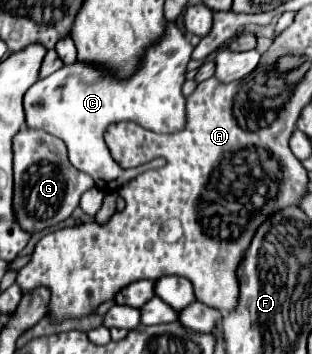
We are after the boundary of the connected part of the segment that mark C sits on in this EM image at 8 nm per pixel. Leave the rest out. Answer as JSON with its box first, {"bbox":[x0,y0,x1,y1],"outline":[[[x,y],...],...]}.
{"bbox":[23,21,193,193],"outline":[[[169,21],[159,41],[155,41],[155,45],[147,47],[147,51],[143,53],[139,69],[125,79],[115,77],[115,73],[103,69],[97,63],[85,63],[77,59],[75,63],[63,65],[53,75],[39,79],[25,93],[23,107],[25,107],[27,127],[43,129],[63,139],[69,149],[71,165],[91,175],[97,189],[101,189],[103,193],[121,189],[123,183],[129,183],[131,179],[135,179],[135,175],[163,167],[165,159],[157,157],[135,169],[121,169],[117,161],[111,157],[109,147],[103,139],[107,127],[119,121],[133,121],[153,133],[167,135],[167,133],[183,131],[187,123],[185,121],[187,113],[185,113],[185,95],[181,93],[181,87],[185,83],[185,71],[187,71],[185,67],[191,59],[191,53],[193,53],[193,45],[189,37],[175,23]]]}

